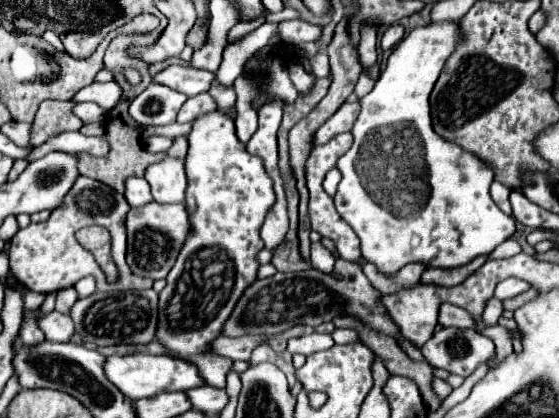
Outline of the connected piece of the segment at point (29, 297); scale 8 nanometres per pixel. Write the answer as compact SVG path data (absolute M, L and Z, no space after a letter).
M26 289L23 293L23 299L24 299L23 311L29 312L38 309L42 305L45 299L45 295Z

